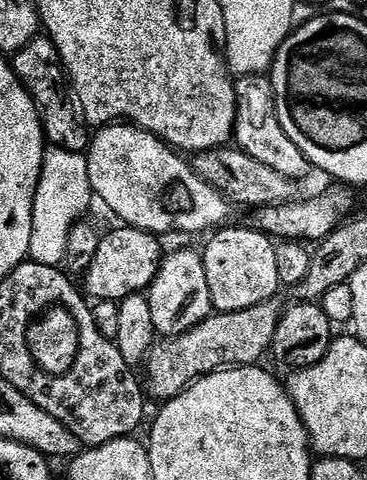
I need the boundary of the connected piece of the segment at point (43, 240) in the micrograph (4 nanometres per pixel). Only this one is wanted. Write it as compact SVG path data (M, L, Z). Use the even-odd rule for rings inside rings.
M48 152L42 157L42 171L34 197L32 240L29 261L61 267L66 261L68 232L83 217L90 206L92 193L89 184L87 155L76 152Z

